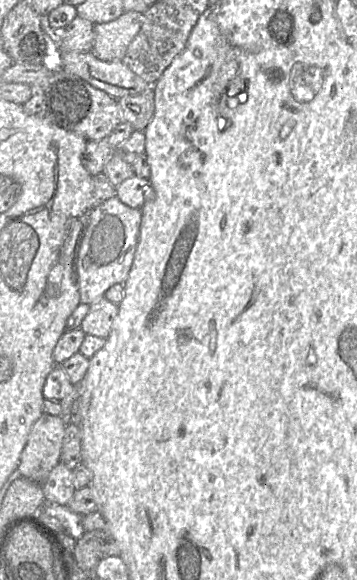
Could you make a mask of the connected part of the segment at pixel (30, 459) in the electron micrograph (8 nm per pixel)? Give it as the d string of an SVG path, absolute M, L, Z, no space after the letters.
M42 414L31 428L21 453L18 470L25 478L42 484L60 462L65 421L60 416Z

